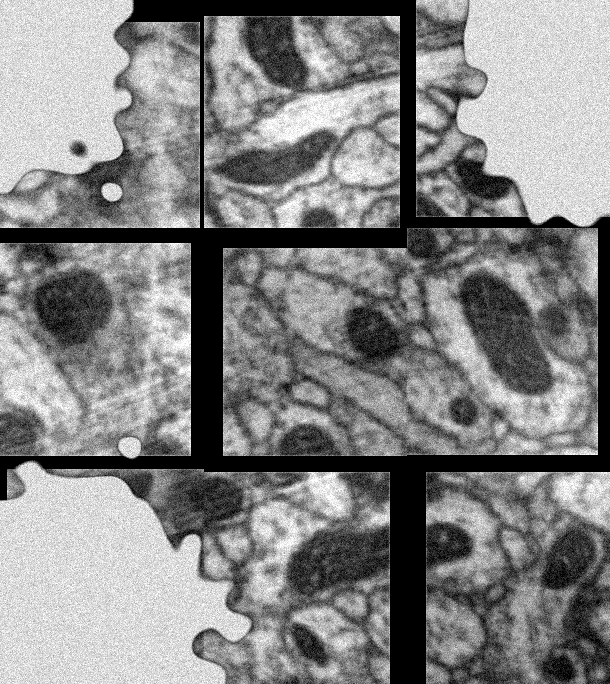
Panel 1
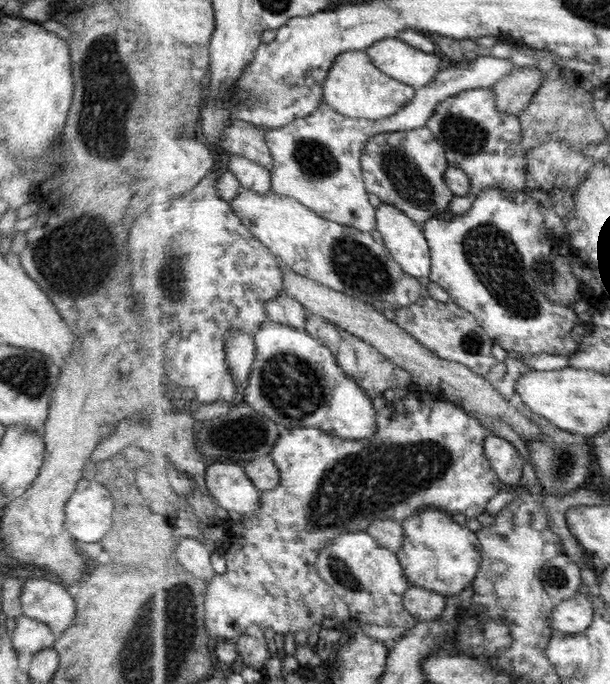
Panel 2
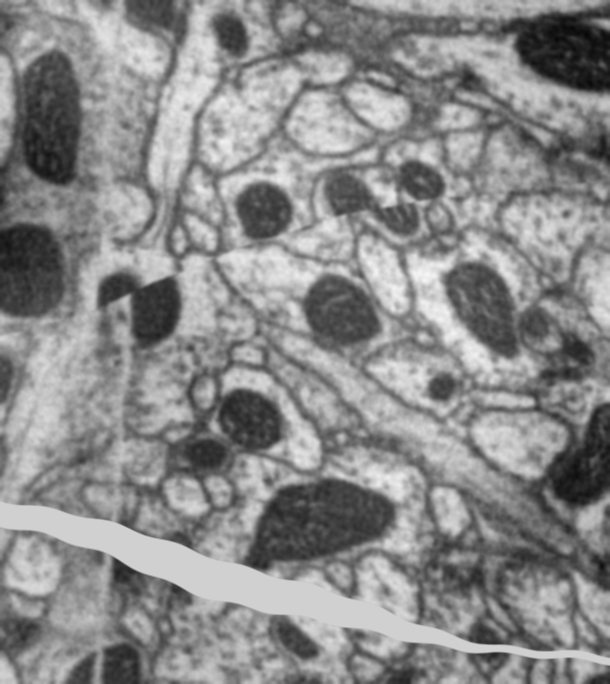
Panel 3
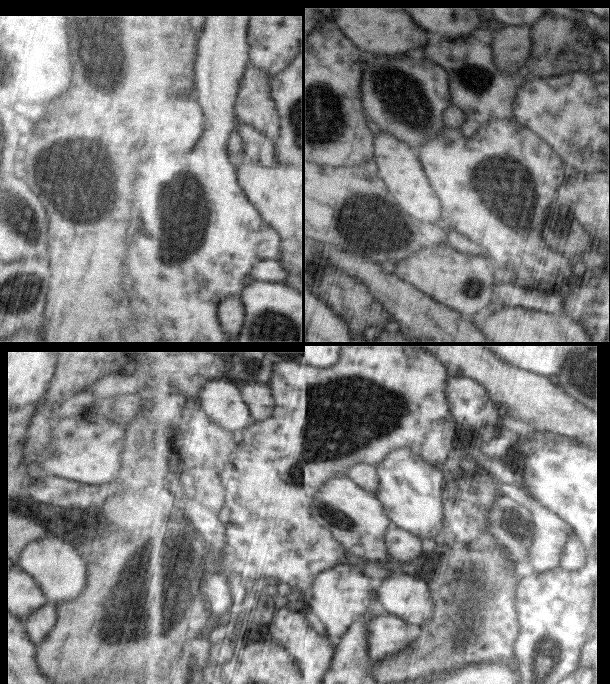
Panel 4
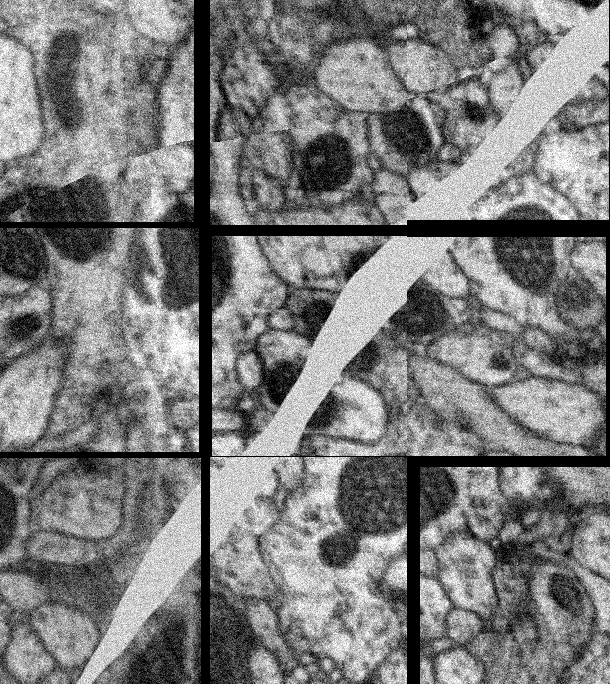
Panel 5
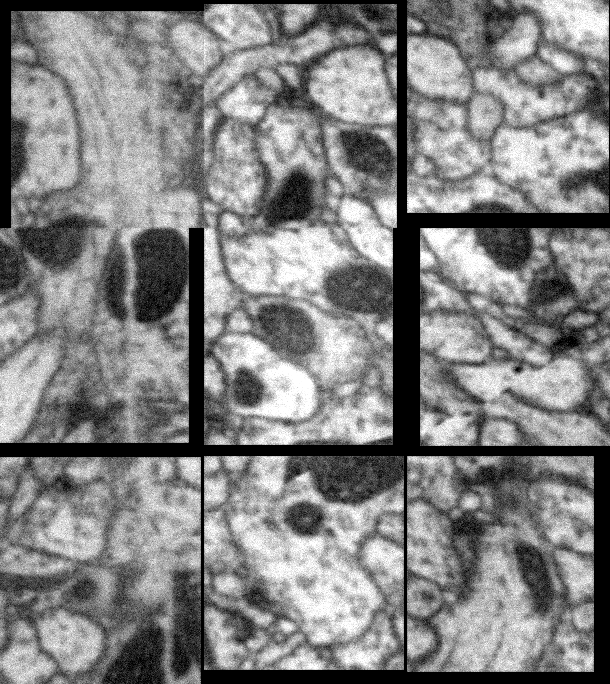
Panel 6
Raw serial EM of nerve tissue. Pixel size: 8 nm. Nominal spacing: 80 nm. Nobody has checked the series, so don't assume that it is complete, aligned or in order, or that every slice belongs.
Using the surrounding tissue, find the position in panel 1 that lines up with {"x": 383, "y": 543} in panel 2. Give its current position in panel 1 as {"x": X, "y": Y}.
{"x": 350, "y": 617}

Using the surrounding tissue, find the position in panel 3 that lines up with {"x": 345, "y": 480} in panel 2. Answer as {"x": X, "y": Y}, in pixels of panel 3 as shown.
{"x": 300, "y": 514}

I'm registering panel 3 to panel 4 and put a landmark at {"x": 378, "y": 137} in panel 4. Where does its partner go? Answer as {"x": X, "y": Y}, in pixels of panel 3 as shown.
{"x": 356, "y": 228}

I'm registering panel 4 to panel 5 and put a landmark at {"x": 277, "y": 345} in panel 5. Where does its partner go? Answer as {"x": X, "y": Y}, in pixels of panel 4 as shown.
{"x": 259, "y": 297}

